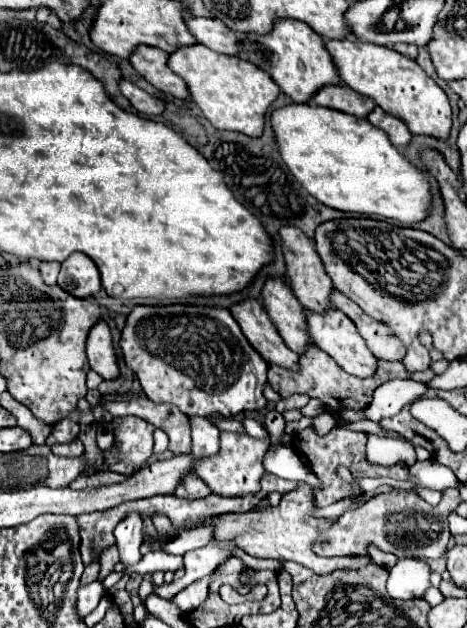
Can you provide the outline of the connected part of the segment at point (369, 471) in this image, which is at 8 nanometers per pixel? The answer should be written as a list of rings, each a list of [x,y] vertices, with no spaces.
[[[307,427],[307,429],[303,429],[299,435],[293,437],[293,445],[297,445],[297,449],[301,449],[301,453],[305,453],[305,455],[309,457],[311,471],[319,477],[319,481],[321,481],[321,485],[323,485],[321,491],[315,491],[315,499],[317,499],[317,503],[321,503],[321,507],[335,503],[337,499],[349,495],[351,491],[355,491],[355,493],[361,491],[359,487],[353,487],[353,485],[341,481],[341,479],[335,475],[335,469],[337,469],[339,465],[349,467],[355,477],[395,477],[395,479],[405,481],[405,467],[401,467],[401,465],[381,467],[381,465],[373,465],[373,463],[367,461],[367,457],[365,457],[367,435],[365,435],[365,433],[355,433],[355,431],[347,431],[347,429],[335,427],[335,429],[331,429],[327,435],[321,437],[313,427]]]

